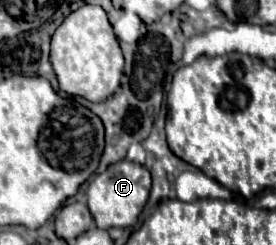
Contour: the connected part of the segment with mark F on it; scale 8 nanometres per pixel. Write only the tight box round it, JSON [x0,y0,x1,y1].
[88,159,150,229]

